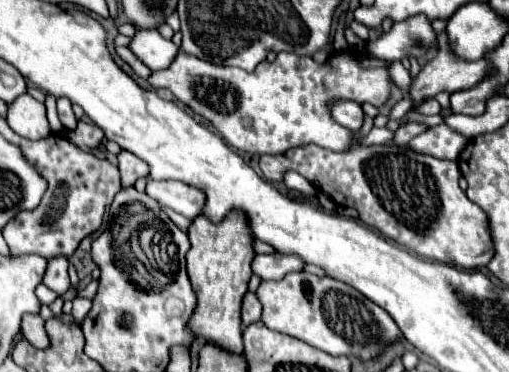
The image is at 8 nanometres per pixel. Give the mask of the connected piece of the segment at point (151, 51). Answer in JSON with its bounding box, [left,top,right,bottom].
[129,30,179,70]

